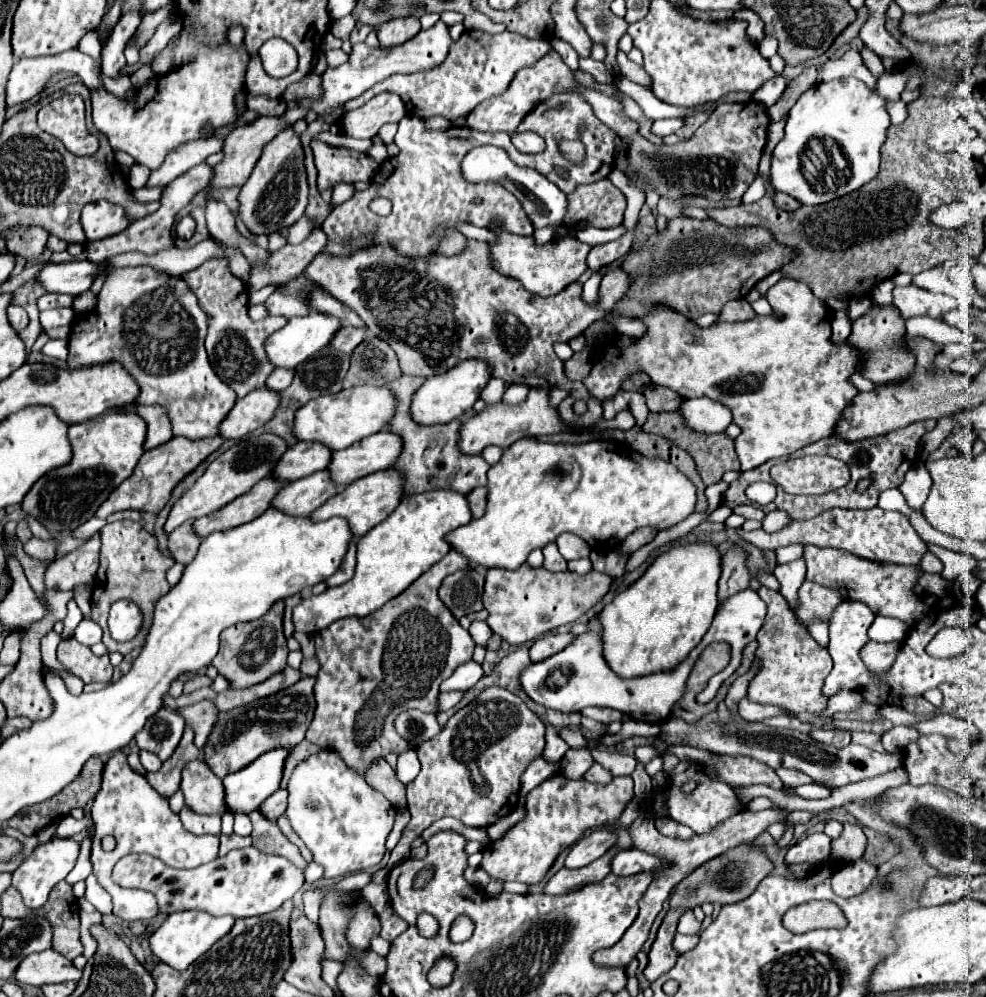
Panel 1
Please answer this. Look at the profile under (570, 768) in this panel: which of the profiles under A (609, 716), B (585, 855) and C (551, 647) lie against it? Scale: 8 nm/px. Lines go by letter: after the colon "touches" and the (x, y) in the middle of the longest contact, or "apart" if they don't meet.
A: apart
B: apart
C: apart

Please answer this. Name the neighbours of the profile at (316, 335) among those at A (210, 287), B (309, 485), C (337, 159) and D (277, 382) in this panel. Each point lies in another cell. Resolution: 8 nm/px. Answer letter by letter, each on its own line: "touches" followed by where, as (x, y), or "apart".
A: touches (265, 344)
B: apart
C: apart
D: touches (286, 367)

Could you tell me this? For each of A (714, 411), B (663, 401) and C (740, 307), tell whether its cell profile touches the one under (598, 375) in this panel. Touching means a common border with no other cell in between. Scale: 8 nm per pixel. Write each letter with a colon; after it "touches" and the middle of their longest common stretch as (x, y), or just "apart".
A: touches (716, 401)
B: touches (669, 387)
C: touches (736, 321)

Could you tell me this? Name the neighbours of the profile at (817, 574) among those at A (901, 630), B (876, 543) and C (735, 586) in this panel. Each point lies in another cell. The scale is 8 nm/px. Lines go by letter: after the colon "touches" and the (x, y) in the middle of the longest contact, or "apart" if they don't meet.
A: touches (895, 618)
B: touches (860, 556)
C: apart

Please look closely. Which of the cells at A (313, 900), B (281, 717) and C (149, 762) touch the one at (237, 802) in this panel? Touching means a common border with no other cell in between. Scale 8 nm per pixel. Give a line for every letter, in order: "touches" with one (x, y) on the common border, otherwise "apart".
A: apart
B: touches (255, 759)
C: apart

